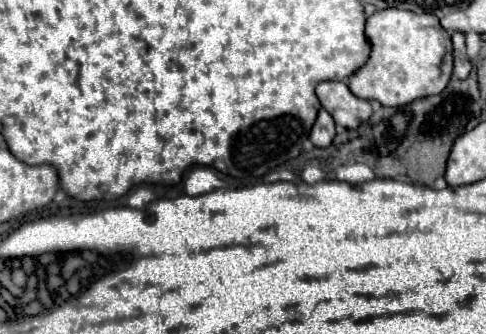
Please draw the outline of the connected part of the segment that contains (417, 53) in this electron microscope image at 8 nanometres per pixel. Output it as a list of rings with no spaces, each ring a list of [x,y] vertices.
[[[381,9],[381,11],[375,11],[371,17],[367,17],[365,37],[371,47],[369,59],[361,69],[357,69],[347,79],[349,89],[357,97],[377,99],[385,107],[401,107],[401,105],[411,103],[413,99],[441,93],[447,87],[451,73],[453,73],[453,43],[451,43],[449,33],[441,27],[437,15],[429,15],[429,13],[417,15],[405,9]]]

